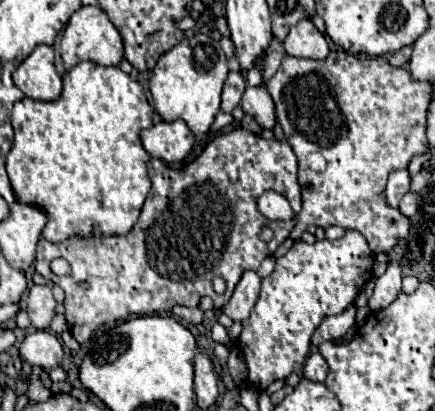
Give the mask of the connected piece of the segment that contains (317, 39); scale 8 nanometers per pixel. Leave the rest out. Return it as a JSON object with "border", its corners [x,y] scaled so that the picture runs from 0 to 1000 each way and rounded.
{"border":[[[692,49],[678,58],[655,92],[655,127],[683,141],[729,141],[743,146],[756,131],[756,112],[743,83],[729,78],[715,49]]]}

